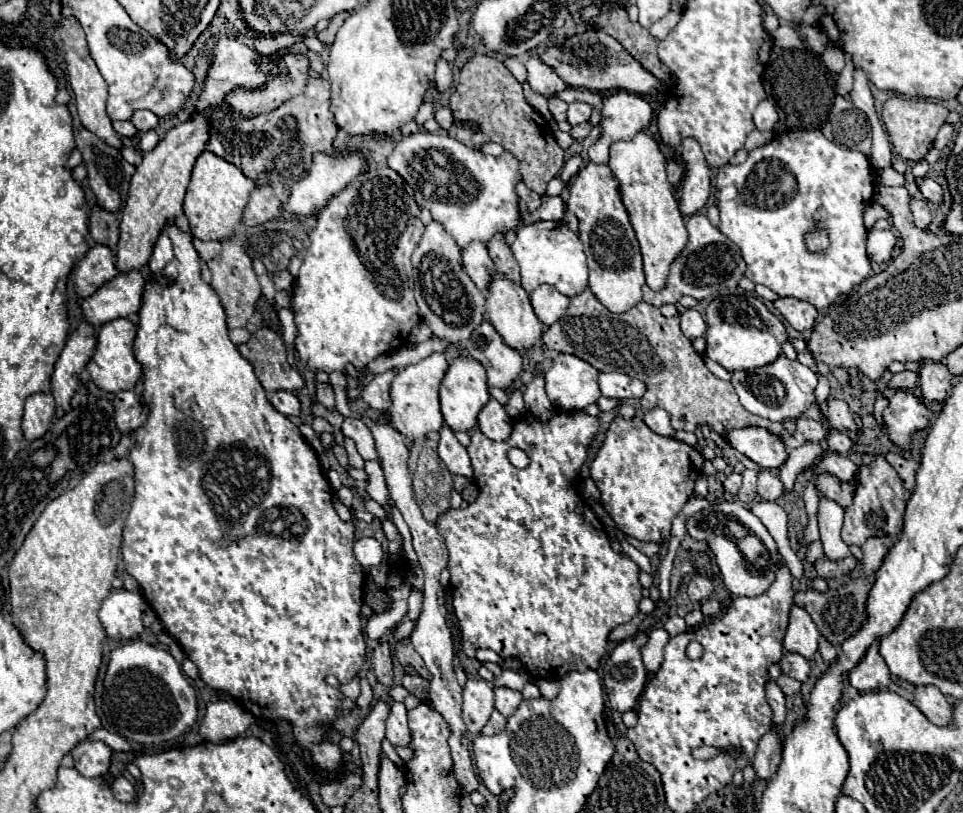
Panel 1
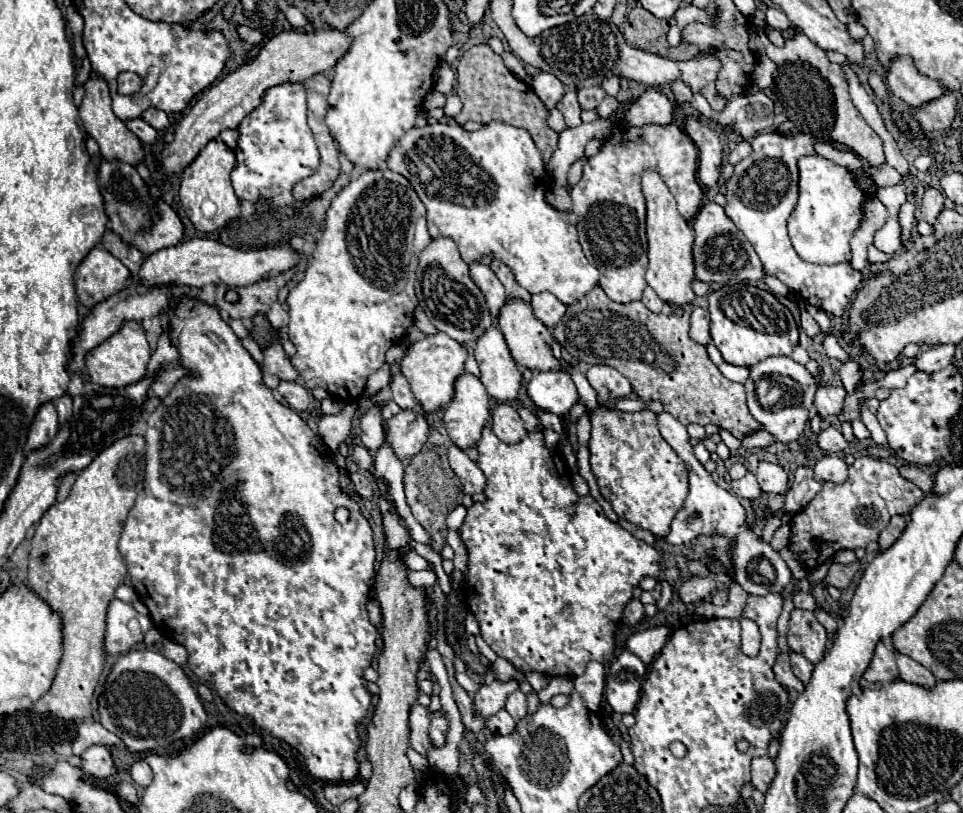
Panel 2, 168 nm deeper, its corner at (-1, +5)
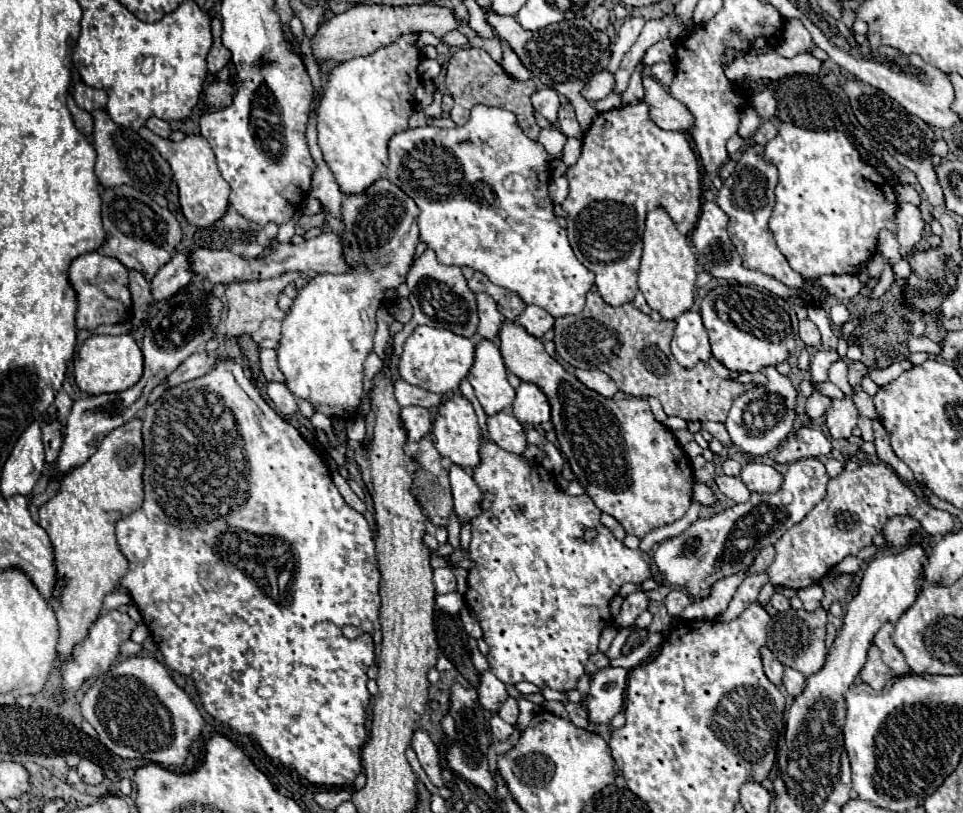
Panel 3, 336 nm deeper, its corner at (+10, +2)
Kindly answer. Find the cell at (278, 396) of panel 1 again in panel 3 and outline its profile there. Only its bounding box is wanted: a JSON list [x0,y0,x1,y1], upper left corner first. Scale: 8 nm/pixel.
[267,383,297,415]

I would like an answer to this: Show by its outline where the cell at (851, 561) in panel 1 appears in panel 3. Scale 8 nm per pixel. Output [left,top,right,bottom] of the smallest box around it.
[819,575,851,609]

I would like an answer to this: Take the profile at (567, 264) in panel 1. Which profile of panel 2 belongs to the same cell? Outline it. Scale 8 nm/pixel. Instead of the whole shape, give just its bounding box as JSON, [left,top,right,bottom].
[388,120,600,306]

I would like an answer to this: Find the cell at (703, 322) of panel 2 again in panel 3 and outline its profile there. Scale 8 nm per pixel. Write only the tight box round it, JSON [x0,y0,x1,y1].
[671,311,711,367]

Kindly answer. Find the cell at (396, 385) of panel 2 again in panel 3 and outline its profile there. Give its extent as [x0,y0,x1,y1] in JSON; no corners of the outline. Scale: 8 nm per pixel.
[395,379,441,407]

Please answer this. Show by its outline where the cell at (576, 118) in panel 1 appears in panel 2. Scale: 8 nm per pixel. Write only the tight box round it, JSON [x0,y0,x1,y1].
[578,86,606,110]

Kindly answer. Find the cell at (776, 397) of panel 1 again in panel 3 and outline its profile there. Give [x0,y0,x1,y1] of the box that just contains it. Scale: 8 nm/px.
[725,365,797,455]

